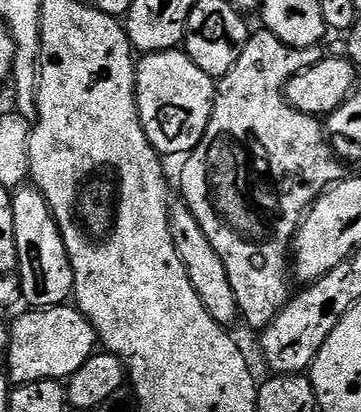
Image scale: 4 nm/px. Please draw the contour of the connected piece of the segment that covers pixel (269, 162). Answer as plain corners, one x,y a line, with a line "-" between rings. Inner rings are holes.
259,28
256,34
254,31
245,48
241,48
237,64
229,68
224,78
218,79
215,107
205,136
201,136
197,148
186,155
184,162
187,163
179,174
181,200
189,212
193,212
197,224
201,224
201,232
205,232
209,244
217,248
217,256
221,256
221,264
225,264
225,272
229,272
229,284
233,284
233,296
237,296
242,321
247,321
255,332
262,332
293,297
293,289
287,283
289,255
304,214
330,186
345,177
342,164
331,151
332,143
324,123
314,114
297,112
297,108
287,103
285,93
290,78
317,64
324,56
319,46
293,48
277,40
266,28
-
253,142
267,144
269,154
251,154

